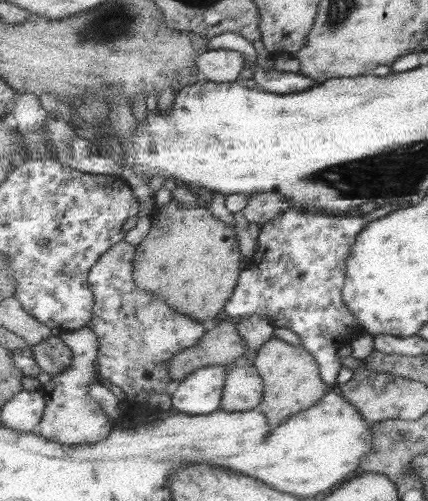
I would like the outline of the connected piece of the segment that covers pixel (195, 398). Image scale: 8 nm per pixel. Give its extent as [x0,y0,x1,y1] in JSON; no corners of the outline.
[172,367,228,414]

